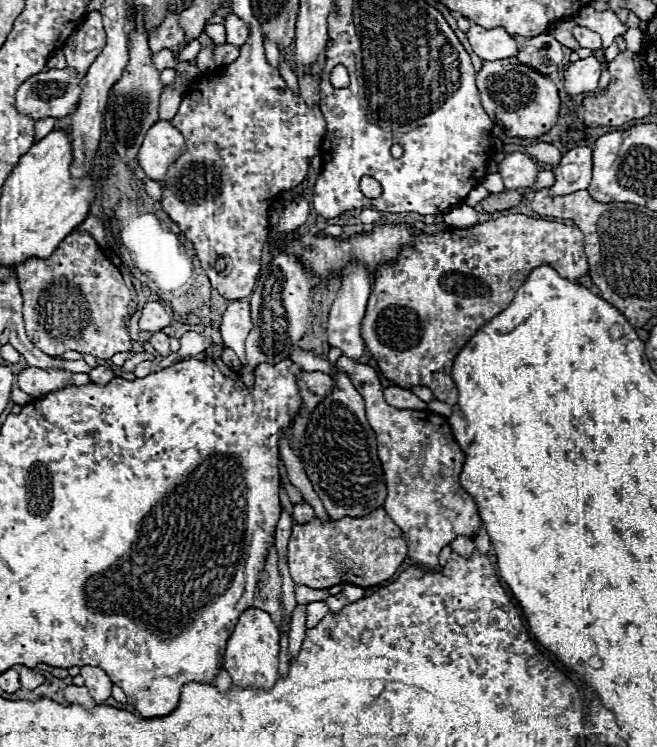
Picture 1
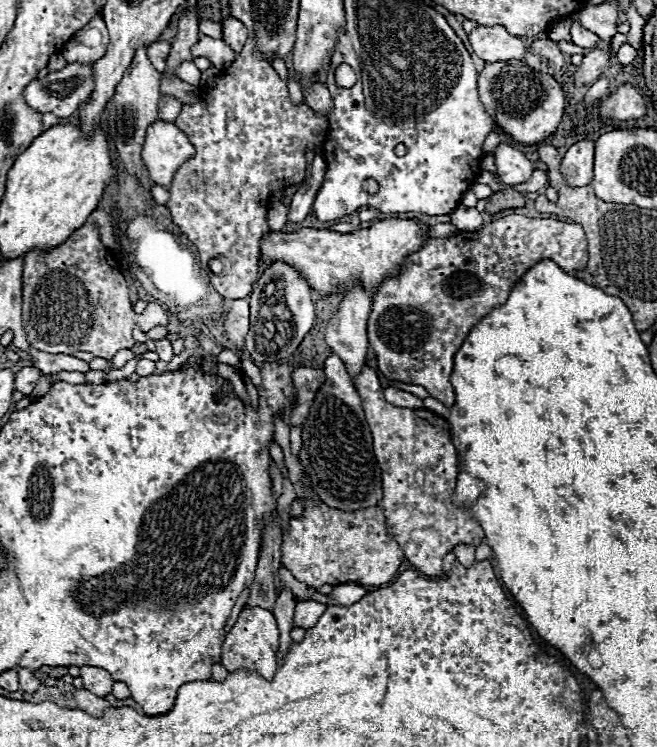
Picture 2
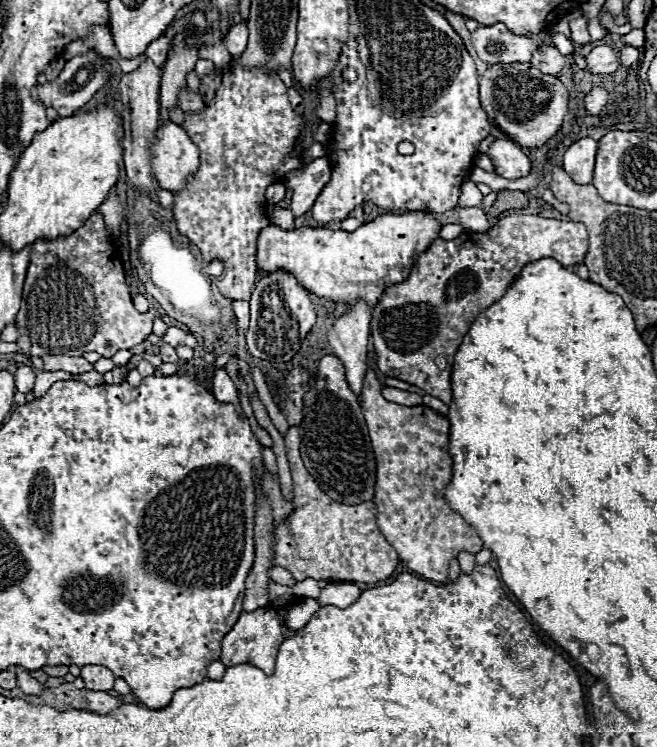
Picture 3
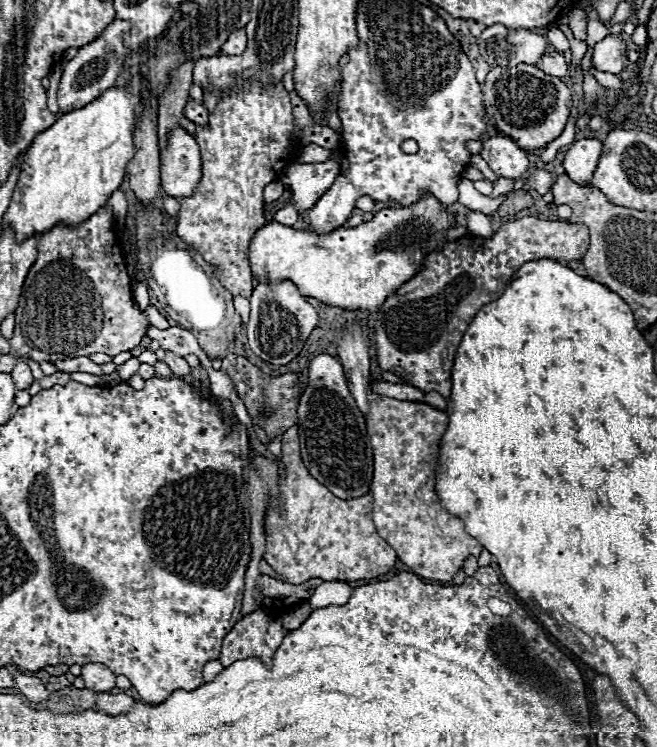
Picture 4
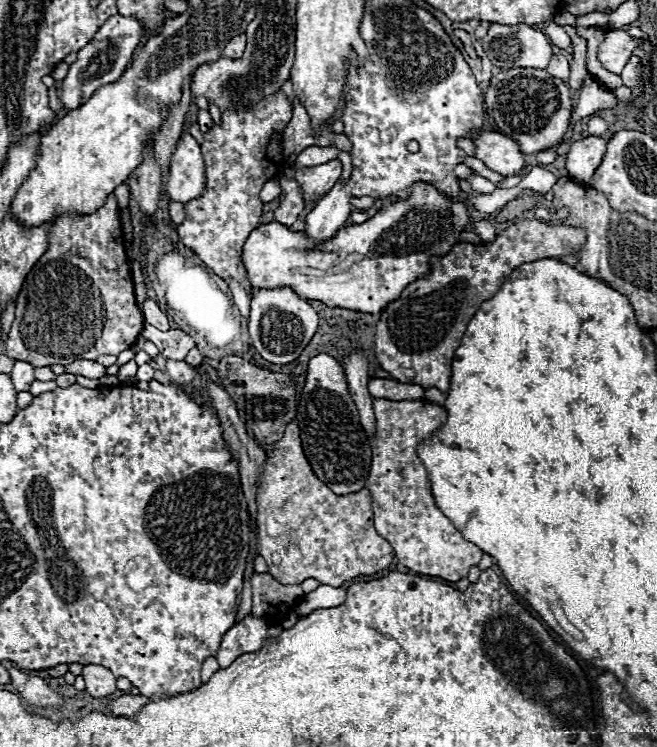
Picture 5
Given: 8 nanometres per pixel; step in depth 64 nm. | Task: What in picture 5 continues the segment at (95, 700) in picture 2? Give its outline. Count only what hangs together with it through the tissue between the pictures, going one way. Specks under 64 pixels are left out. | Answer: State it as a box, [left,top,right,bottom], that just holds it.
[108,694,150,716]

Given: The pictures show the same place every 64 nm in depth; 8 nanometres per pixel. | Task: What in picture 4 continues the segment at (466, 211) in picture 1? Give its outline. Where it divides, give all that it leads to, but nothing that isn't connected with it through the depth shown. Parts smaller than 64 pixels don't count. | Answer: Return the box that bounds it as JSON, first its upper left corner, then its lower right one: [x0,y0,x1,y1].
[466,210,494,238]

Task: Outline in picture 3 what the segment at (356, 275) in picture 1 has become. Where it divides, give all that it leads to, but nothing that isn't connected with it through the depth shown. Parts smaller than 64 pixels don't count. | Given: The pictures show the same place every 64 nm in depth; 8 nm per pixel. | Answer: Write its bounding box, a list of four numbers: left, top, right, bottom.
[328,300,372,396]

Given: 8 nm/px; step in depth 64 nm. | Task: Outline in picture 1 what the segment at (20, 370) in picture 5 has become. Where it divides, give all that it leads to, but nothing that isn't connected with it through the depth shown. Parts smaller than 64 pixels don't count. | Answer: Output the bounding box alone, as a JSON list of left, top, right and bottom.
[18,366,76,398]

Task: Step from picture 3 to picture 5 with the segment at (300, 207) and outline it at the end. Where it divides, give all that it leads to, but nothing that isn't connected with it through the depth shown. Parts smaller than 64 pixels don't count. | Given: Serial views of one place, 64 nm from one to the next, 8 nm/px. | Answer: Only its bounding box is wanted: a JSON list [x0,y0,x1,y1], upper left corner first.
[286,160,342,204]

